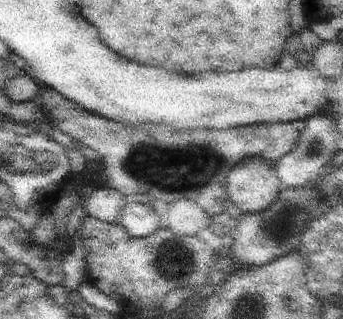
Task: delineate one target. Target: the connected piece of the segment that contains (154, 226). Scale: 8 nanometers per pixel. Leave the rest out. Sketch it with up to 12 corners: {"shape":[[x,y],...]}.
{"shape":[[127,202],[120,224],[133,237],[163,227],[151,203]]}

